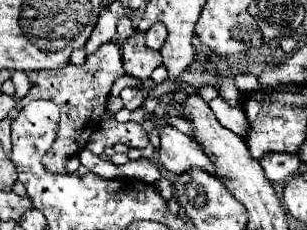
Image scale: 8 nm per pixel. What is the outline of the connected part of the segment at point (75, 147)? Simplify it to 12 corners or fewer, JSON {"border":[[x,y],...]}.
{"border":[[113,42],[81,66],[29,74],[21,100],[61,108],[57,140],[45,158],[65,174],[105,112],[113,82],[125,74]]}

